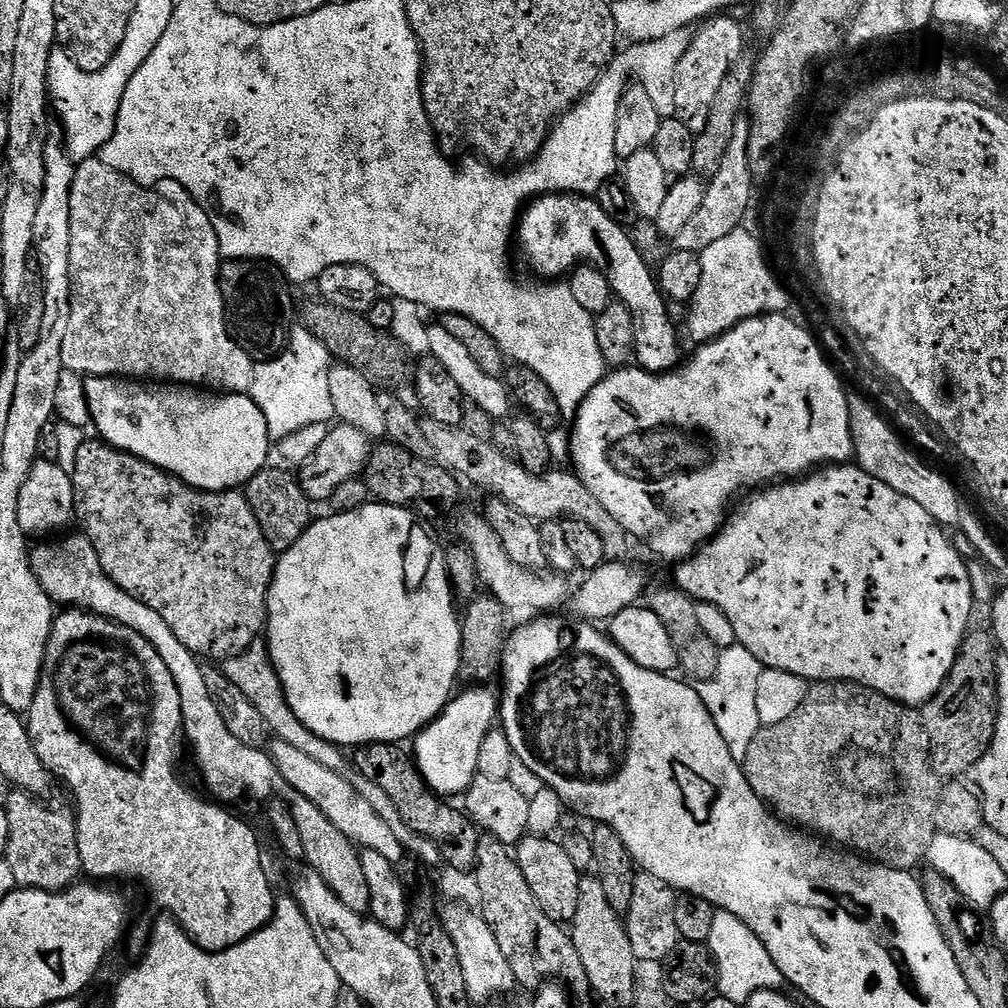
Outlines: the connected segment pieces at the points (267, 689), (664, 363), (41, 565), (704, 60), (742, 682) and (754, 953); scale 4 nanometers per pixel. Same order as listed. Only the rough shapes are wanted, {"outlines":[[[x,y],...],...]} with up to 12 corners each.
{"outlines":[[[267,643],[223,661],[275,739],[345,771],[345,753],[317,738],[286,698]],[[553,194],[514,233],[540,278],[597,268],[634,318],[635,363],[681,360],[669,301],[627,230]],[[87,535],[29,551],[54,605],[142,634],[176,685],[203,680],[174,630],[102,570]],[[727,16],[707,21],[675,71],[675,119],[702,133],[746,47]],[[738,643],[720,648],[699,703],[732,757],[744,761],[761,730],[765,667]],[[717,911],[707,945],[717,991],[742,1006],[785,985],[761,939]]]}

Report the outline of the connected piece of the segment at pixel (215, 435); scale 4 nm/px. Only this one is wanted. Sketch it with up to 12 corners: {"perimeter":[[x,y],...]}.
{"perimeter":[[83,381],[99,439],[204,492],[269,463],[248,394]]}

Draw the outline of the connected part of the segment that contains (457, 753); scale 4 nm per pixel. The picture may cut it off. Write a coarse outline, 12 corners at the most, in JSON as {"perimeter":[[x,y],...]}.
{"perimeter":[[492,686],[453,695],[415,737],[441,798],[467,793],[500,715]]}

